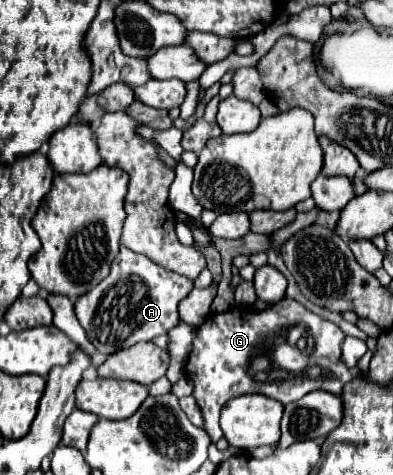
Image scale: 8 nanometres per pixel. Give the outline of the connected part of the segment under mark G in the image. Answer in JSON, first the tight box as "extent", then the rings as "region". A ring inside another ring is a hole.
{"extent":[186,298,354,444],"region":[[[284,298],[264,312],[256,310],[254,306],[240,306],[240,308],[232,308],[230,312],[210,314],[206,322],[196,330],[196,336],[192,340],[192,350],[186,362],[186,374],[194,380],[194,398],[202,410],[206,432],[210,434],[212,444],[216,444],[222,438],[222,430],[218,424],[220,408],[236,396],[258,392],[276,398],[282,404],[296,402],[298,398],[314,390],[326,390],[340,396],[344,384],[354,380],[352,370],[342,362],[344,338],[346,334],[336,324],[316,316],[314,312],[306,310],[302,304],[298,304],[292,298]],[[292,328],[302,328],[302,334],[296,340],[296,344],[288,342],[288,334]]]}

